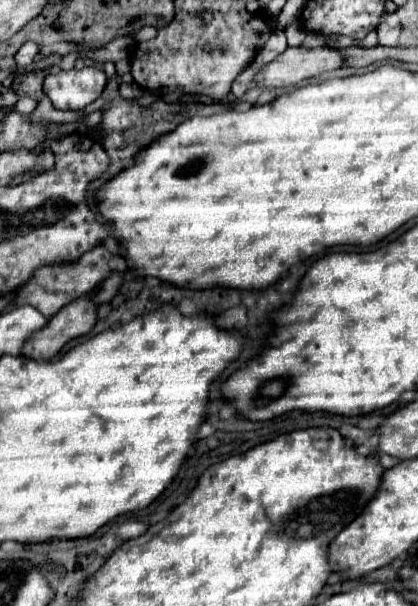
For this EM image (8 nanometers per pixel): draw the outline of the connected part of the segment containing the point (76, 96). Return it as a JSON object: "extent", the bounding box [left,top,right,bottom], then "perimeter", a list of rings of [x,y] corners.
{"extent":[44,67,108,109],"perimeter":[[[98,67],[70,69],[56,75],[48,75],[44,81],[44,91],[56,109],[84,109],[94,99],[98,99],[106,87],[108,79]]]}

